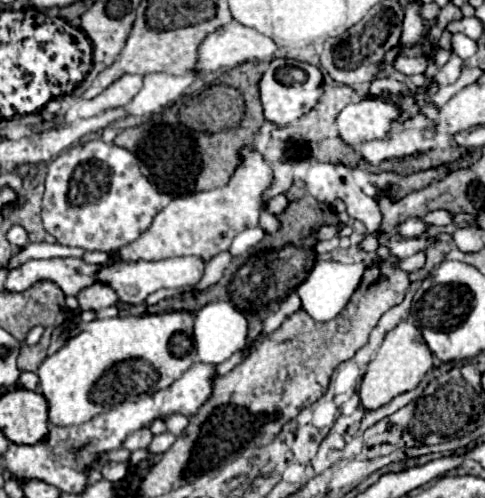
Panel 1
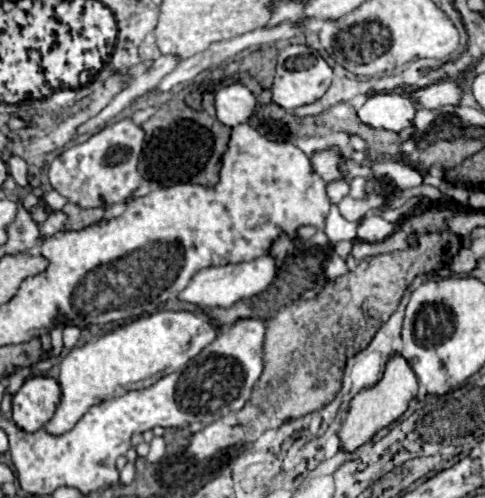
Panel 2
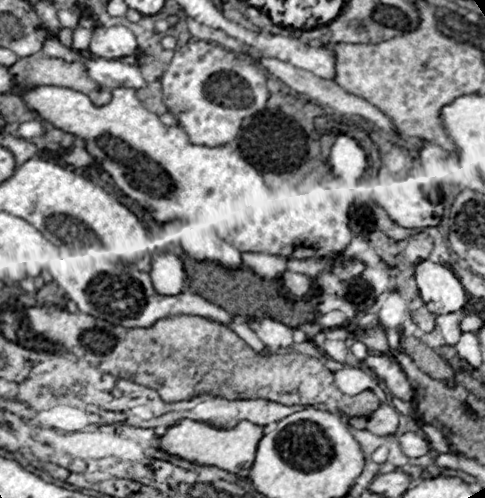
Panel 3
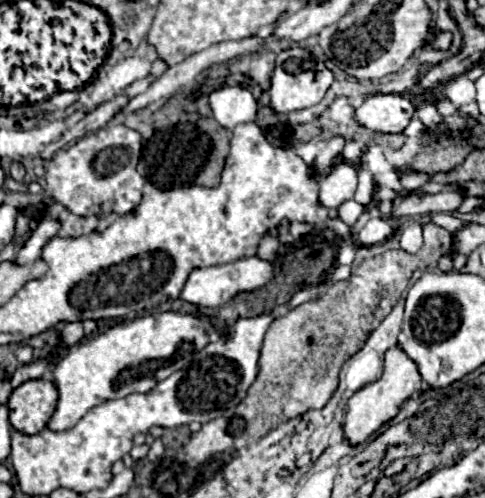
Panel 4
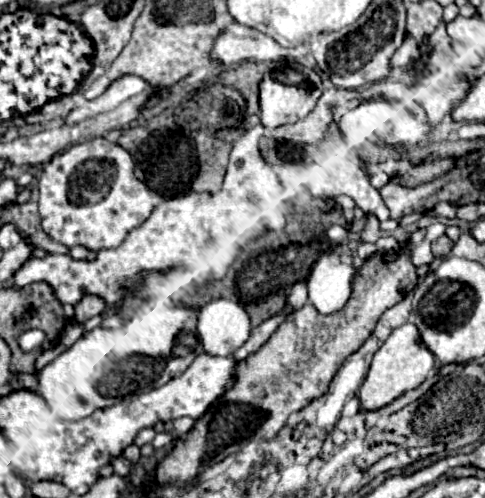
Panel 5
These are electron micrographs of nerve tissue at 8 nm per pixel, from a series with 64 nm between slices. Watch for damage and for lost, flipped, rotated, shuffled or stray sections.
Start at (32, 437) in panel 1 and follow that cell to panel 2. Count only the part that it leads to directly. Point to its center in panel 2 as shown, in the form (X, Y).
(35, 405)

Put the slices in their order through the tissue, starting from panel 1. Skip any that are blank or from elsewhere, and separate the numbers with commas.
1, 5, 3, 4, 2

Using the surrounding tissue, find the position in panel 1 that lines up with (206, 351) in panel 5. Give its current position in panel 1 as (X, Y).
(202, 355)

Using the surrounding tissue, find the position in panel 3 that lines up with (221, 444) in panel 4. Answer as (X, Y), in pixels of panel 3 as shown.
(75, 341)

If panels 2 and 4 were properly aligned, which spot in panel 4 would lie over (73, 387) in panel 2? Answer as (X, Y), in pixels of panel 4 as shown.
(73, 387)

